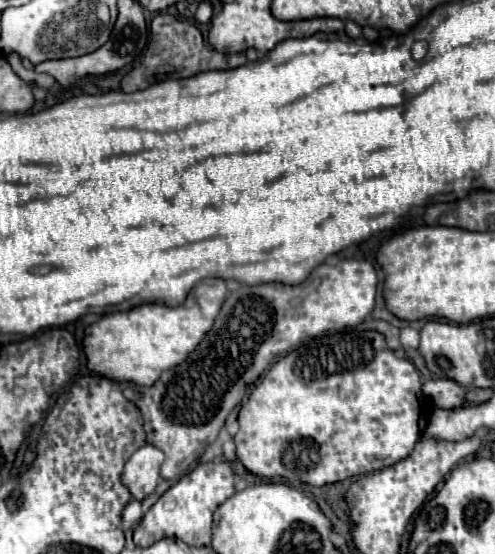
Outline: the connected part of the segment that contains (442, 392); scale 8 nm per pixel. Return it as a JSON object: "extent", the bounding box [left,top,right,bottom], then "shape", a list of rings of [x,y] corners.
{"extent":[422,379,466,409],"shape":[[[430,379],[422,391],[438,409],[456,409],[466,403],[466,389],[452,379]]]}

